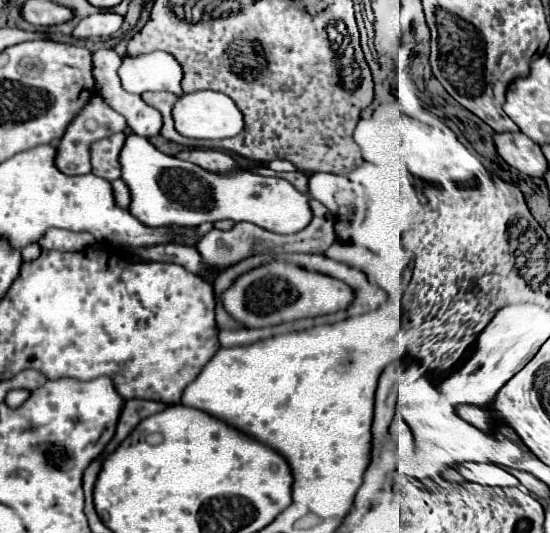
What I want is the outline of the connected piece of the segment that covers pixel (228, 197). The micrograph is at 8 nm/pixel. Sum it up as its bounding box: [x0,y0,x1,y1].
[119,132,313,234]

